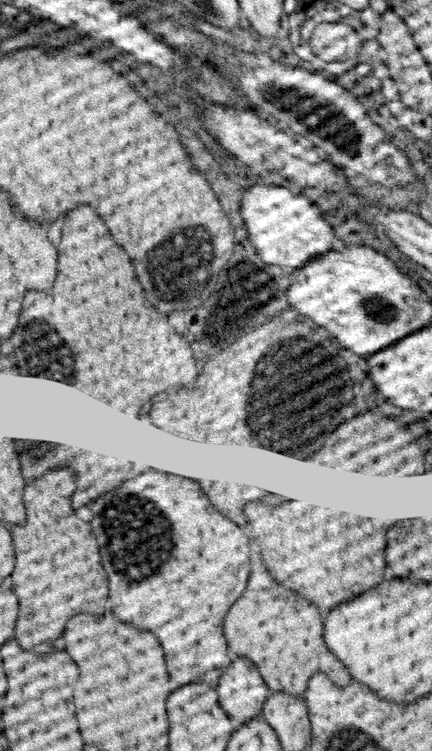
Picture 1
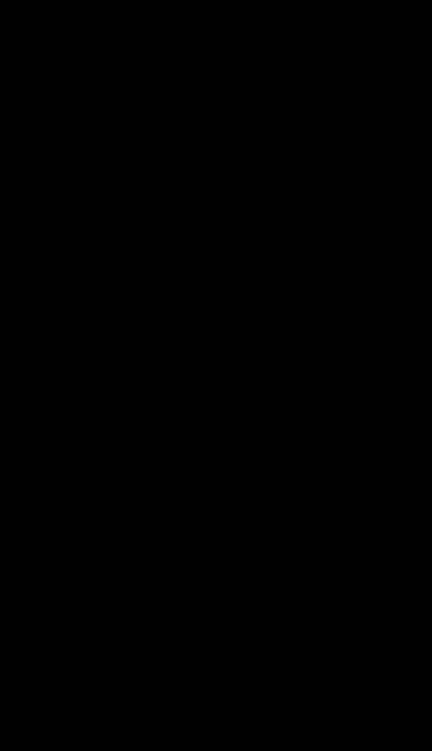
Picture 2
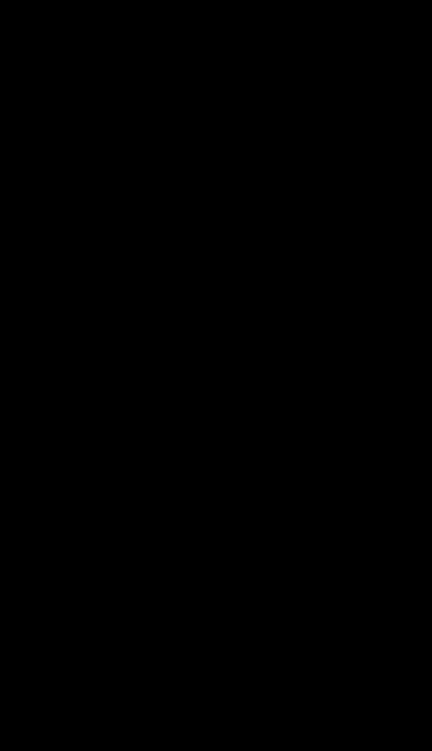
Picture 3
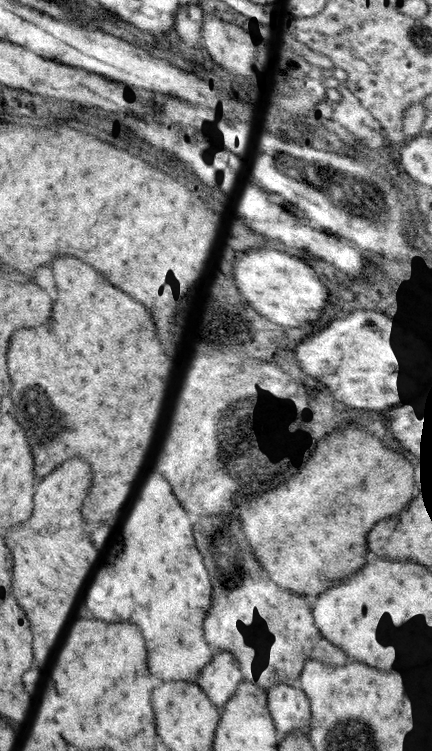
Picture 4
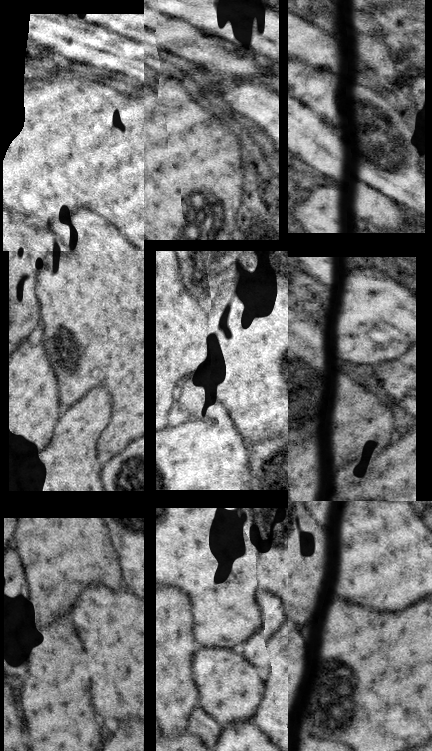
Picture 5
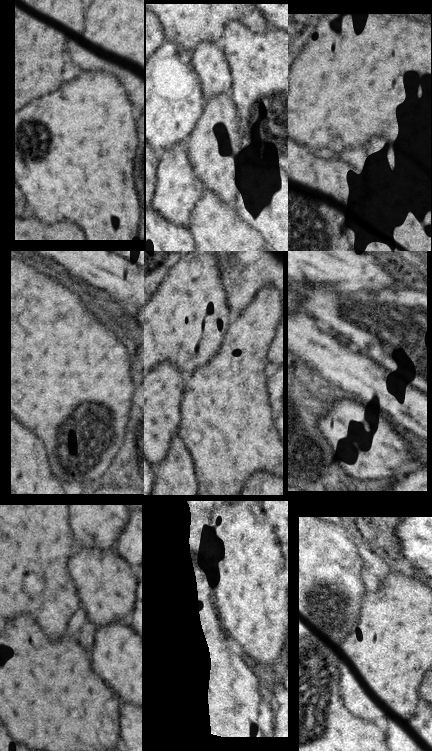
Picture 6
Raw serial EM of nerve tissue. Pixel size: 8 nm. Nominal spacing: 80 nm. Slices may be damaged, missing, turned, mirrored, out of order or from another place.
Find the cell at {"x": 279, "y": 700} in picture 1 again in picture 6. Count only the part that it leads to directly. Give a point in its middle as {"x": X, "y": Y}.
{"x": 208, "y": 59}

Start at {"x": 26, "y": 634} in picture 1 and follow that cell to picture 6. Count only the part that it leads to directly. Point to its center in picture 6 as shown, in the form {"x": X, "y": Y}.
{"x": 225, "y": 424}

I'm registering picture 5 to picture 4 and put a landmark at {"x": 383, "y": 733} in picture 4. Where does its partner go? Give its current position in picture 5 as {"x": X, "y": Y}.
{"x": 361, "y": 681}

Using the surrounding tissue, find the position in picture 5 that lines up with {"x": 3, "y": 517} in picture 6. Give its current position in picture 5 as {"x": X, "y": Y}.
{"x": 117, "y": 611}

